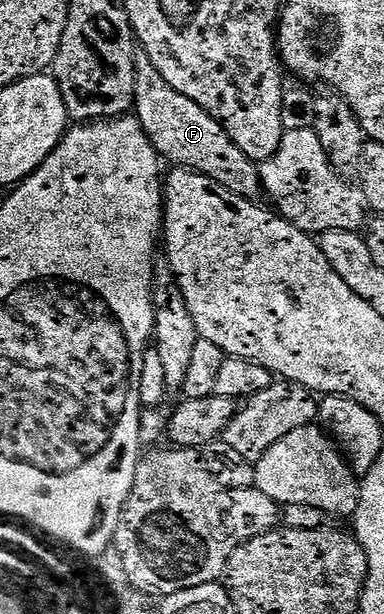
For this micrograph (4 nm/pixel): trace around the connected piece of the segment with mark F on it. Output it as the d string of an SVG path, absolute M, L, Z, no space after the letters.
M135 52L134 66L138 74L136 75L133 112L144 127L159 158L163 162L171 161L169 163L171 166L190 169L208 179L216 179L216 183L220 183L220 187L228 187L228 191L249 201L257 202L258 196L261 198L264 193L259 162L244 155L244 151L240 151L240 147L236 147L236 143L230 138L228 131L224 131L224 127L220 127L220 123L216 123L216 119L212 119L212 115L208 115L208 111L204 111L204 107L200 107L192 99L188 99L188 95L180 95L180 91L176 91L176 87L172 87L172 83L168 83L164 79L164 75L160 75L160 71L156 71L156 67L152 67L146 53Z

